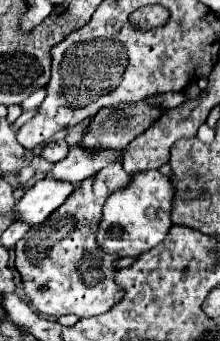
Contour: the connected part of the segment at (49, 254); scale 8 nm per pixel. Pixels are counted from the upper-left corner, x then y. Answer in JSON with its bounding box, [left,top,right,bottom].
[16,164,130,318]

